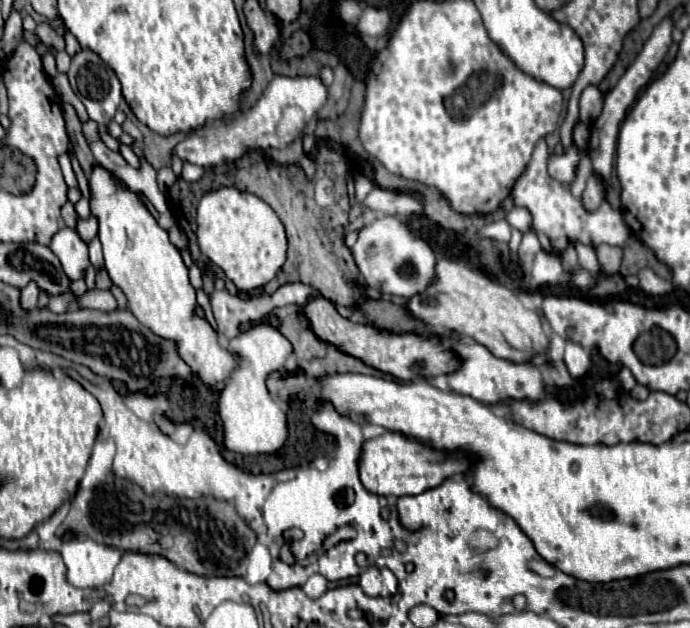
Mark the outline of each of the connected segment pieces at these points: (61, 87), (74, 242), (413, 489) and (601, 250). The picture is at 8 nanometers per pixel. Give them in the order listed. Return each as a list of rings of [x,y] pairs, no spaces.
[[[65,73],[59,74],[58,78],[54,79],[54,87],[62,102],[69,103],[74,106],[74,109],[76,110],[81,123],[87,122],[89,117],[85,107],[73,92],[68,77]]]
[[[62,228],[52,236],[48,246],[58,260],[70,280],[84,278],[84,270],[90,266],[88,262],[88,246],[78,238],[74,228]]]
[[[388,432],[384,436],[364,442],[364,454],[360,460],[360,480],[366,490],[380,496],[418,496],[426,490],[438,488],[444,480],[452,476],[464,474],[466,460],[462,460],[458,452],[446,452],[446,456],[438,456],[438,452],[422,448],[418,440],[406,440],[406,436],[398,436],[398,432]]]
[[[602,244],[596,248],[596,254],[598,254],[598,260],[600,260],[600,268],[604,274],[616,274],[620,270],[620,264],[622,264],[622,256],[624,256],[624,250],[620,246],[608,246],[608,244]]]

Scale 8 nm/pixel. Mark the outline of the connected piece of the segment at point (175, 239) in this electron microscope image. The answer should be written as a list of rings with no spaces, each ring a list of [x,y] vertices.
[[[172,226],[168,234],[170,234],[170,242],[174,246],[178,246],[180,250],[188,250],[188,238],[186,238],[186,234],[178,226]]]

